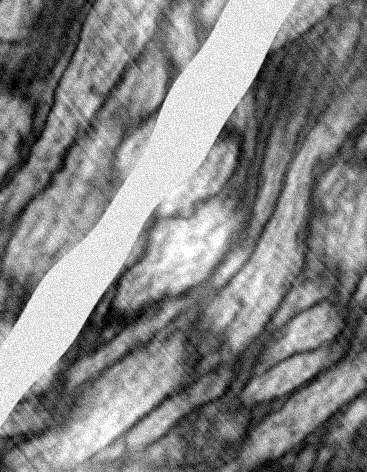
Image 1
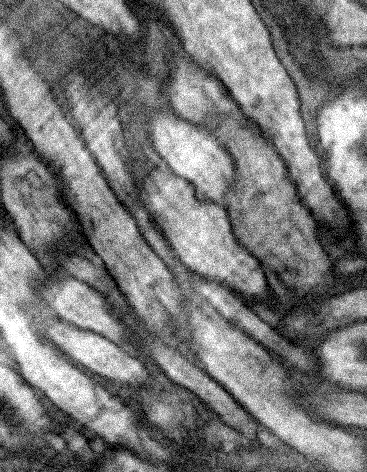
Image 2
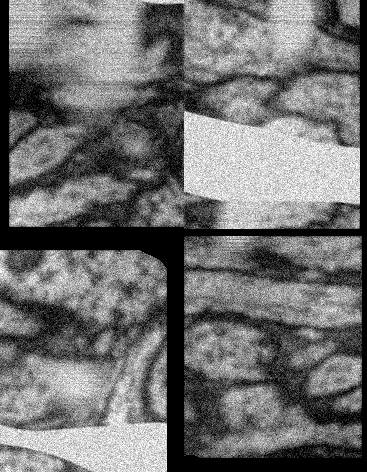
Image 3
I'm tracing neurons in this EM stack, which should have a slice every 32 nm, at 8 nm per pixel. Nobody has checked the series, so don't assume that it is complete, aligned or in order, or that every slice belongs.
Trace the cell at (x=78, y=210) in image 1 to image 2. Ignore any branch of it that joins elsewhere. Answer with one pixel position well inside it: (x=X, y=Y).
(x=265, y=213)

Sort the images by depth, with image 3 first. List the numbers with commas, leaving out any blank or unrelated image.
3, 2, 1

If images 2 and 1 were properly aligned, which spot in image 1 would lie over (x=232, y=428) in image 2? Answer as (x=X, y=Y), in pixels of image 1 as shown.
(x=153, y=440)

